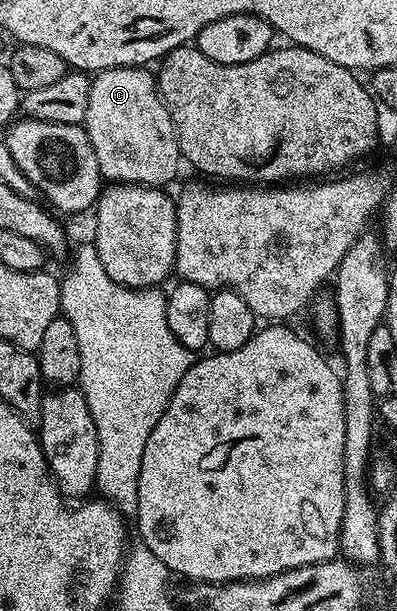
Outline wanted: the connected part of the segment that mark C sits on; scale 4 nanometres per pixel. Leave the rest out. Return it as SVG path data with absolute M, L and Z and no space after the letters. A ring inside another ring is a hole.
M122 67L102 69L92 77L90 103L86 107L86 119L82 128L94 147L100 176L109 182L164 187L167 186L167 181L175 179L176 172L182 166L176 128L172 126L168 106L160 98L157 78L153 74L151 77L148 72L144 67Z

